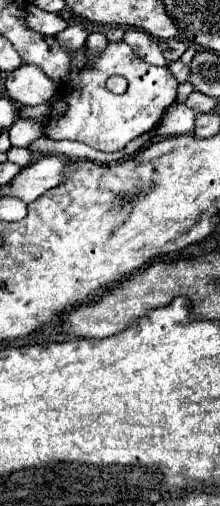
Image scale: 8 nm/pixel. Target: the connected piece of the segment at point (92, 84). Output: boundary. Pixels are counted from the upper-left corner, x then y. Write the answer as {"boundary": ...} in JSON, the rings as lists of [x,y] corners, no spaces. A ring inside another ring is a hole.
{"boundary":[[[125,41],[119,43],[107,43],[107,47],[99,53],[99,57],[93,61],[87,57],[87,45],[79,47],[75,53],[71,53],[71,73],[69,73],[69,81],[65,85],[59,87],[59,95],[65,97],[67,103],[67,111],[63,115],[59,115],[55,127],[51,131],[47,131],[49,139],[69,139],[69,141],[79,141],[85,143],[89,147],[95,147],[99,151],[111,153],[111,151],[119,151],[123,149],[131,139],[151,131],[163,111],[175,103],[177,99],[177,85],[179,81],[173,77],[173,73],[167,67],[153,67],[145,61],[141,61],[137,55],[133,55],[133,49],[129,49],[129,45]],[[109,75],[121,75],[129,81],[129,87],[123,95],[113,95],[107,87],[105,81],[109,79]]]}

